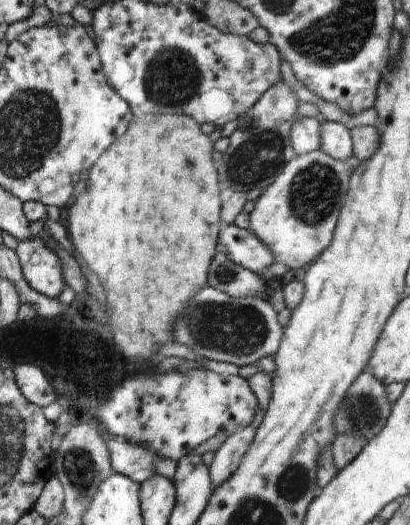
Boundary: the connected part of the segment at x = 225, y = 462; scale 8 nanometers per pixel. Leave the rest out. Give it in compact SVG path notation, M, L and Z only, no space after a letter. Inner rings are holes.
M252 426L237 428L214 453L208 467L213 490L224 484L236 472L255 434L256 429Z

